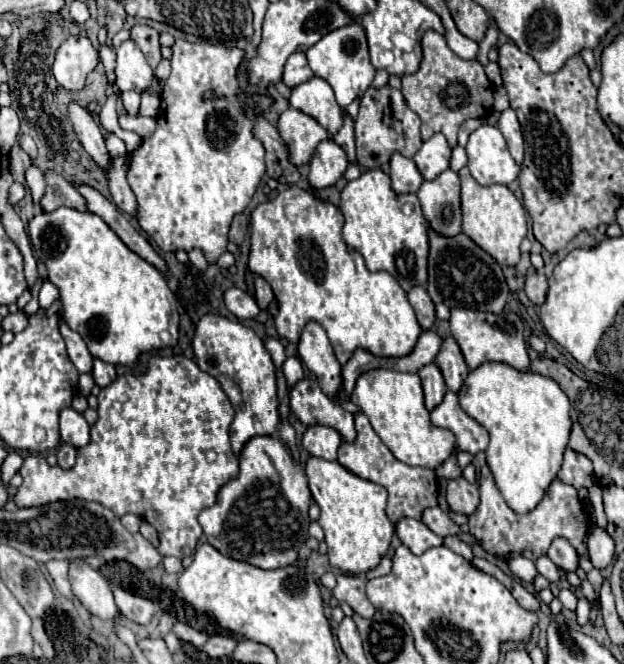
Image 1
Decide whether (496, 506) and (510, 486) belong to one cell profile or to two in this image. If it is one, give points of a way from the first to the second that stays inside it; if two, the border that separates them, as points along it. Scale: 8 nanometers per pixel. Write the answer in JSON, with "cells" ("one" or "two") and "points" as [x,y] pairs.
{"cells":"two","points":[[487,465],[491,469],[495,484],[501,491],[505,502],[519,514],[534,510],[535,506],[543,499],[549,484],[557,477]]}

